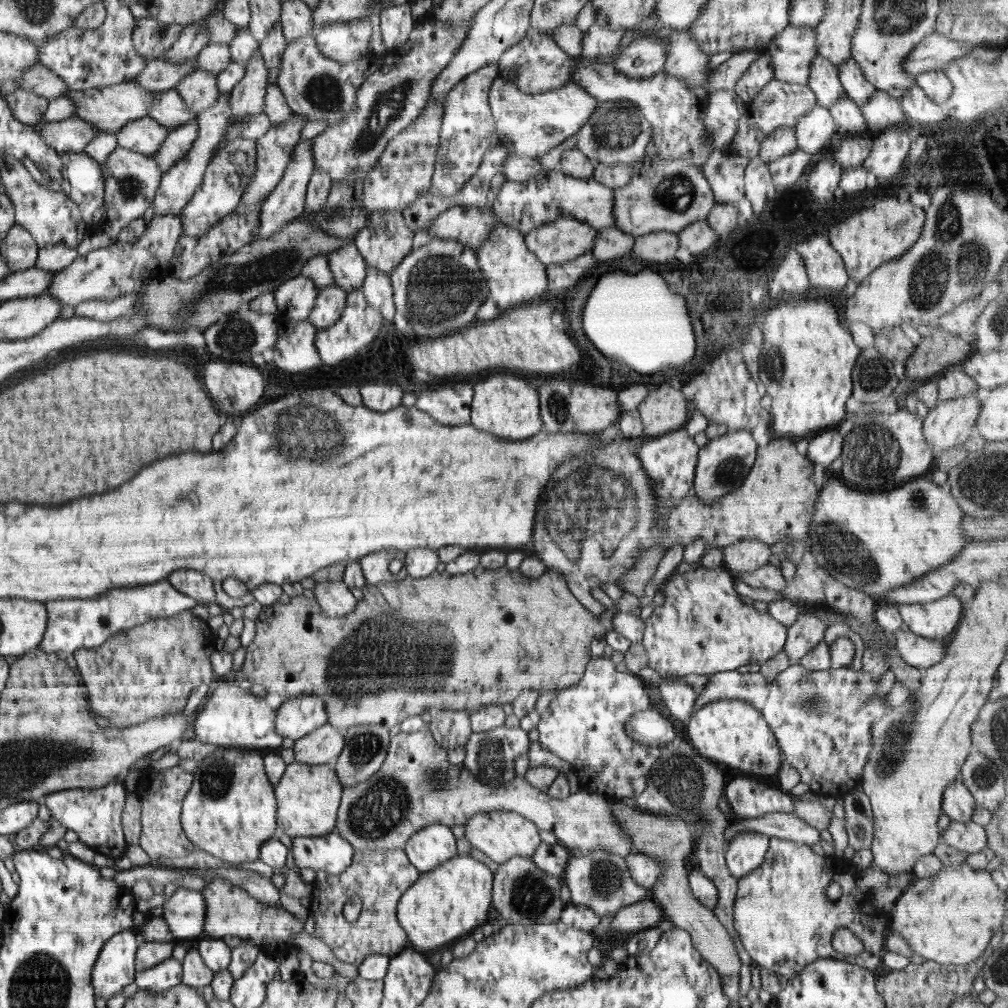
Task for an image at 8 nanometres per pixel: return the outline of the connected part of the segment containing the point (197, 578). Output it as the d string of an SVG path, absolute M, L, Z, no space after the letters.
M178 569L166 578L182 594L190 595L198 603L215 602L215 590L212 579L197 570Z

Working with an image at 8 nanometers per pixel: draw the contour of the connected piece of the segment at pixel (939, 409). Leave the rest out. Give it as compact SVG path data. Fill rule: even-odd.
M982 394L970 395L968 398L938 401L936 407L929 410L923 420L924 439L934 449L935 456L954 447L963 447L970 437L972 429L976 426L979 416L979 402Z

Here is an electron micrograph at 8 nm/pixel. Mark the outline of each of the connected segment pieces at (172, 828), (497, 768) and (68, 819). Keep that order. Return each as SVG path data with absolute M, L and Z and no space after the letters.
M176 765L172 768L147 768L140 773L136 794L141 799L141 837L138 845L146 851L152 863L161 857L184 858L194 852L192 840L180 828L182 800L193 786L193 773L187 773Z
M496 727L488 732L473 732L465 742L465 759L463 766L467 768L480 782L495 788L513 780L516 776L514 759L526 754L530 745L528 731L522 727Z
M113 781L102 788L61 790L46 795L43 801L52 818L56 818L67 830L76 832L83 844L96 853L118 860L126 854L128 845L121 825L127 793L123 782Z

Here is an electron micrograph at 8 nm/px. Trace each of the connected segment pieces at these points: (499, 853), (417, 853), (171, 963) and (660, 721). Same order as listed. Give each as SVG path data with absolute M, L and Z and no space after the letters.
M504 810L475 814L465 824L465 838L482 851L494 864L503 864L513 857L532 857L541 844L538 827L521 814Z
M432 824L413 834L404 848L408 861L422 873L460 855L451 827Z
M174 957L149 968L136 972L136 985L139 989L152 993L166 993L168 989L182 982L182 963Z
M654 709L643 710L634 714L625 722L625 733L640 744L665 745L682 733L674 729L673 719L666 719Z

